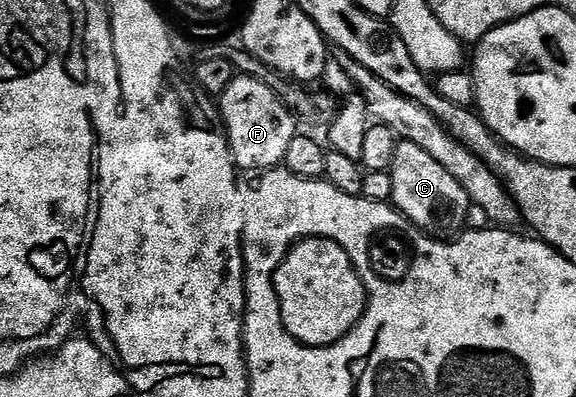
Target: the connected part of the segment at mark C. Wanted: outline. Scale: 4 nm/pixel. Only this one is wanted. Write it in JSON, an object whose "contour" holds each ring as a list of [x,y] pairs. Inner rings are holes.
{"contour":[[[399,140],[388,172],[392,179],[390,201],[423,234],[435,239],[453,239],[467,228],[466,216],[472,213],[470,196],[436,159],[432,159],[432,155],[428,155],[428,151],[424,151],[424,147]]]}

